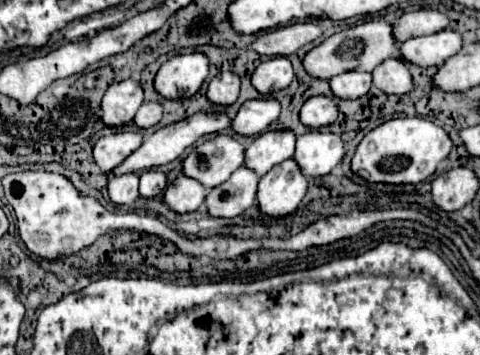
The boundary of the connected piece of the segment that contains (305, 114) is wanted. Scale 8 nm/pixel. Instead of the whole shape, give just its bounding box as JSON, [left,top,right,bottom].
[300,97,338,129]

